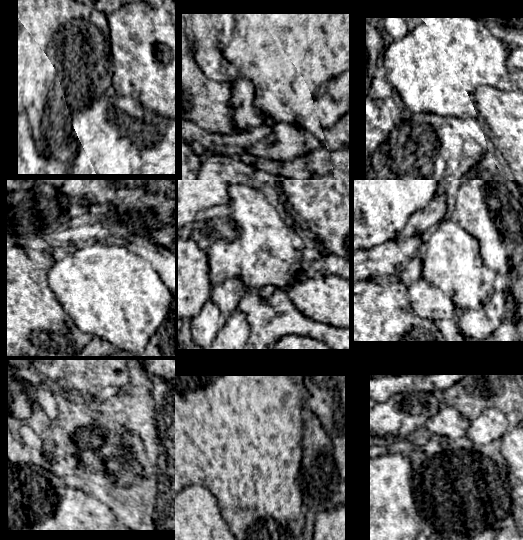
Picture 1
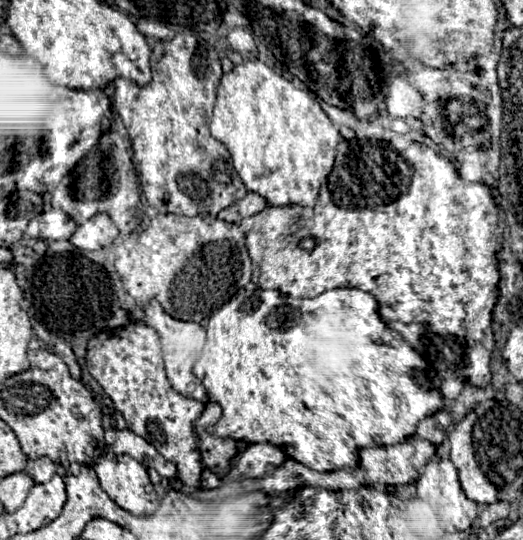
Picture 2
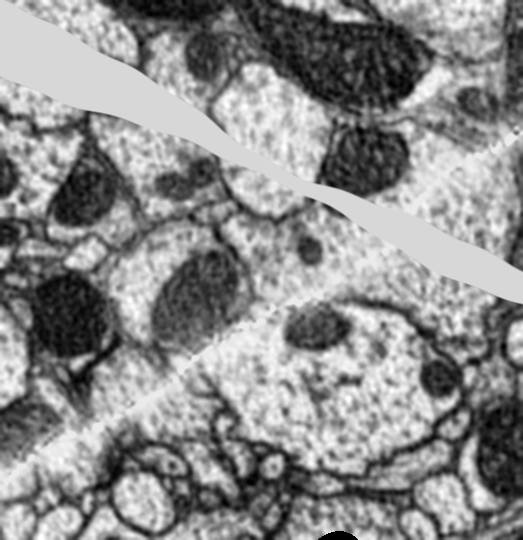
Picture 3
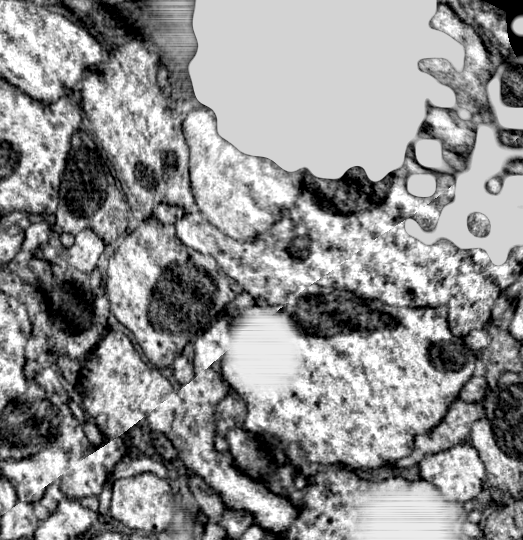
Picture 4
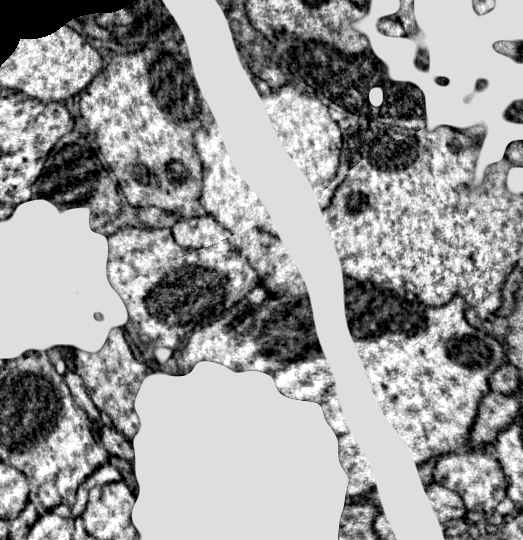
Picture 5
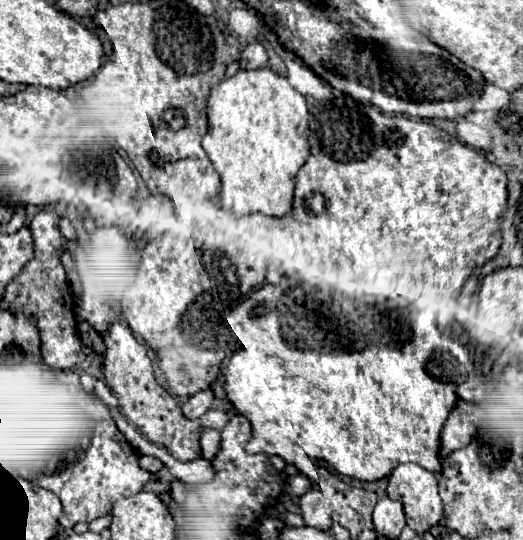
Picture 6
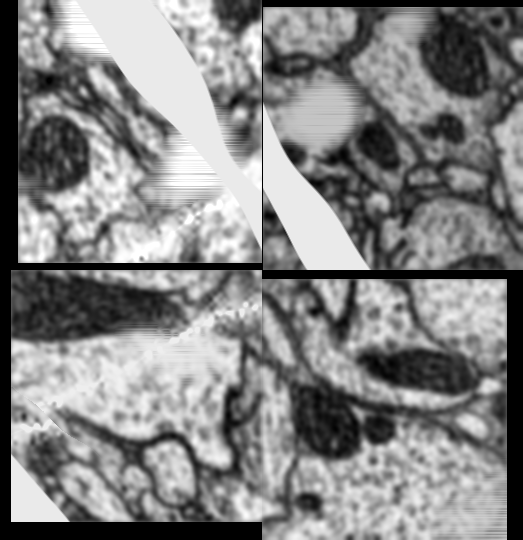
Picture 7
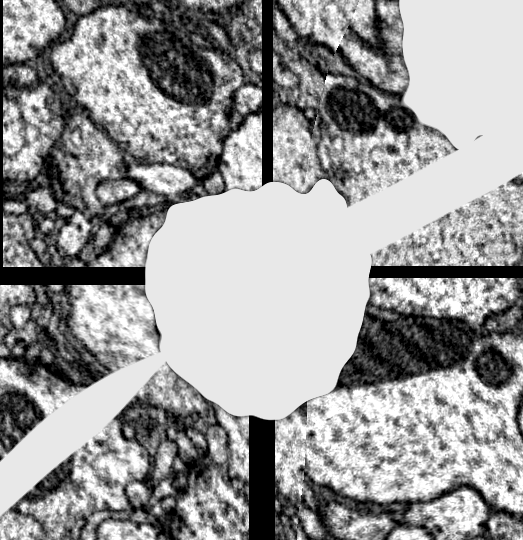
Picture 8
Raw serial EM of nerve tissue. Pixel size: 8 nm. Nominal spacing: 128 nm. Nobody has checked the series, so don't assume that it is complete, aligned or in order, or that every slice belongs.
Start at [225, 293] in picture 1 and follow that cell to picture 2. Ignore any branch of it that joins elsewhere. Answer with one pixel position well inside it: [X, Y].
[41, 471]

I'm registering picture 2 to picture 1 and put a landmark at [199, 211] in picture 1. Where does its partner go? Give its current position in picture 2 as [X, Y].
[0, 380]

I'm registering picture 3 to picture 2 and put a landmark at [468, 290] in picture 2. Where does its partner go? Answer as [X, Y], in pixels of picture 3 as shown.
[468, 295]

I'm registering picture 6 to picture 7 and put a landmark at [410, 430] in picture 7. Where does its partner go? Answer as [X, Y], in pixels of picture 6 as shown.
[425, 142]

